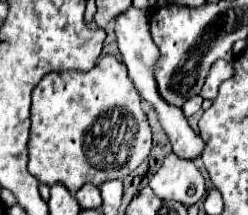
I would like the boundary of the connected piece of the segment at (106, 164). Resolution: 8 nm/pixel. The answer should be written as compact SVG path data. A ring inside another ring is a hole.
M103 56L89 72L49 72L33 90L29 172L47 186L63 182L71 194L83 184L99 186L105 180L129 176L151 152L151 128L141 108L141 98L127 76L127 68L113 56Z

